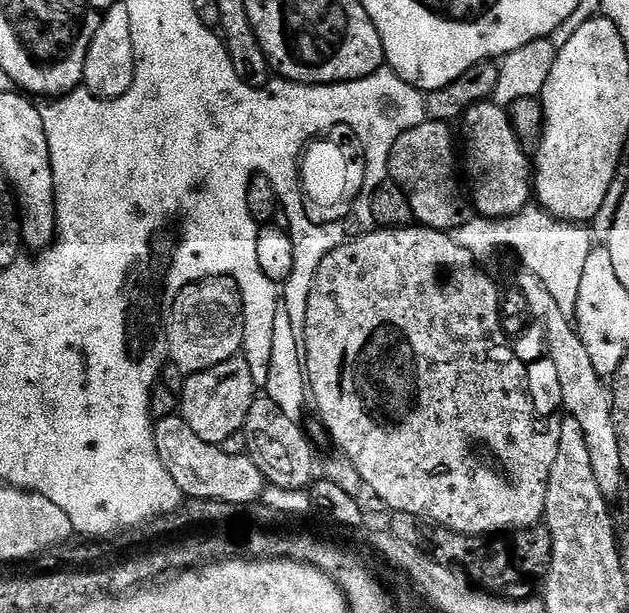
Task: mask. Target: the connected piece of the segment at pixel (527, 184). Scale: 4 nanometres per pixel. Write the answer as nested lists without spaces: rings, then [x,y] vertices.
[[[493,101],[478,103],[465,112],[460,126],[467,140],[464,171],[472,185],[470,197],[475,212],[488,219],[500,219],[523,210],[532,197],[532,161],[519,144],[509,112]]]

